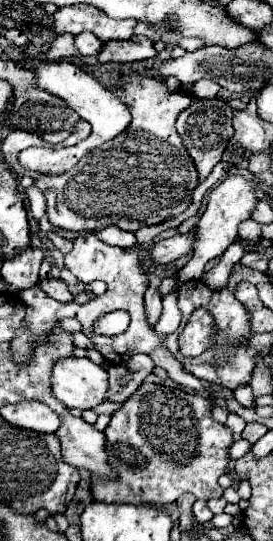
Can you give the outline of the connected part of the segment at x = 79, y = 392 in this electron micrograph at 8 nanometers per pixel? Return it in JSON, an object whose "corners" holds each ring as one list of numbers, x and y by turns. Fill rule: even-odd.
{"corners":[[87,358,59,360,53,368,53,394,69,410,91,410,107,400,107,370]]}

